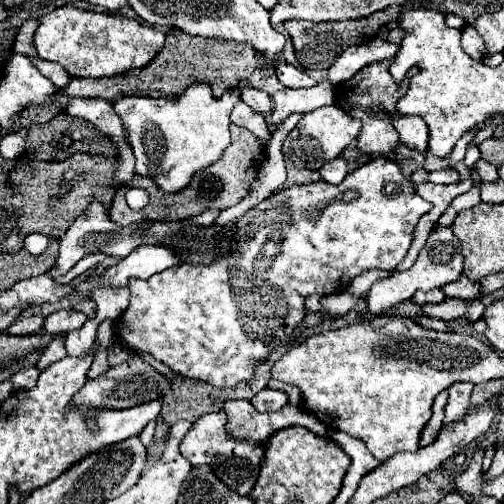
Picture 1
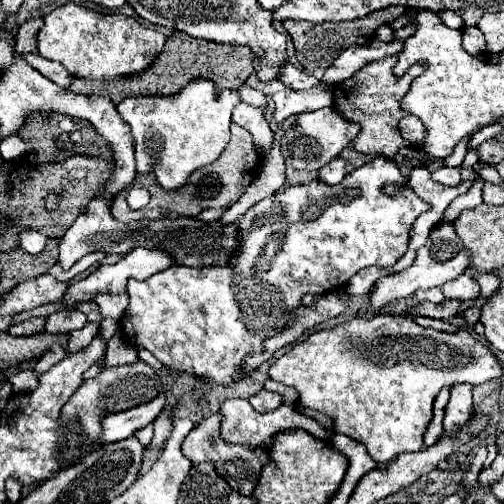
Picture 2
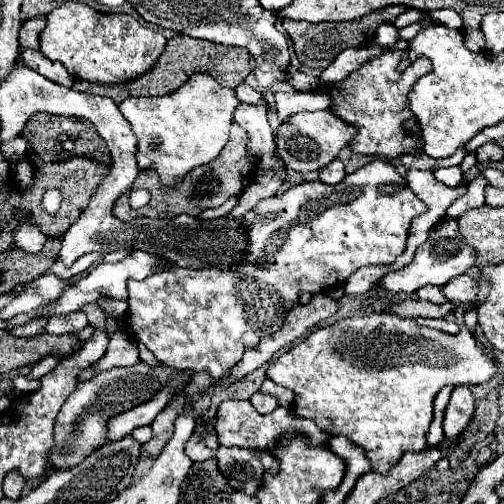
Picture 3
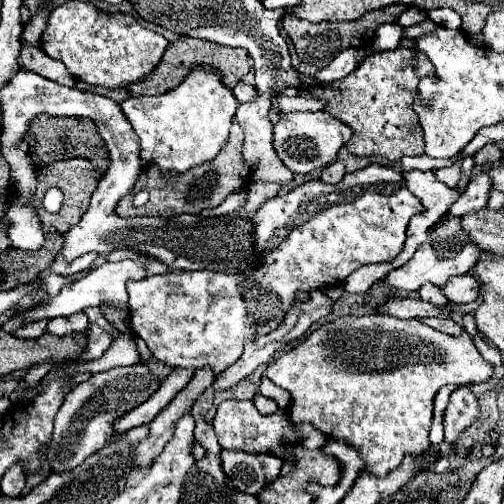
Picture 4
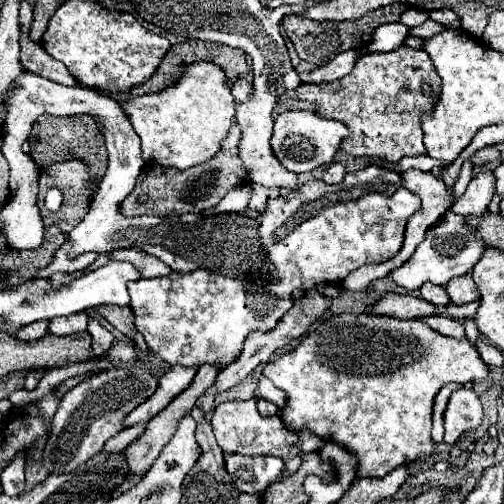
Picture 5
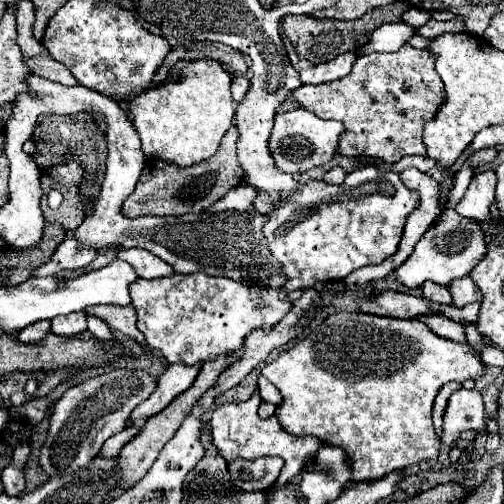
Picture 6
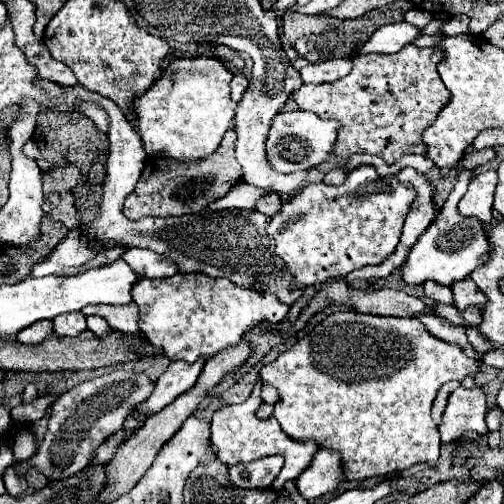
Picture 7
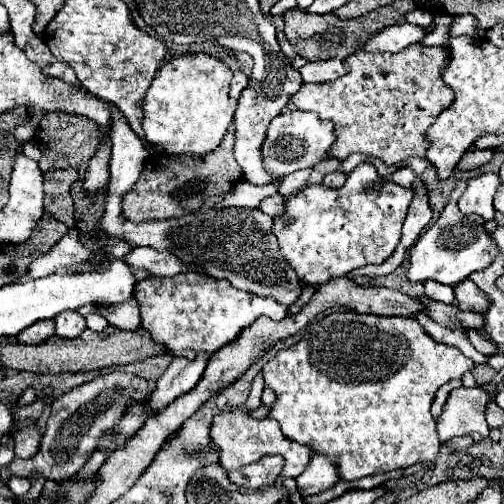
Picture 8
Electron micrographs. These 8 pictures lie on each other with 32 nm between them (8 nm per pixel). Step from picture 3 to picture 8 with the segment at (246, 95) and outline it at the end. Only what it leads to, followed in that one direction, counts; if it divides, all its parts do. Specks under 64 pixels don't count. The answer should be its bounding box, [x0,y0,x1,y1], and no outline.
[230,70,248,100]

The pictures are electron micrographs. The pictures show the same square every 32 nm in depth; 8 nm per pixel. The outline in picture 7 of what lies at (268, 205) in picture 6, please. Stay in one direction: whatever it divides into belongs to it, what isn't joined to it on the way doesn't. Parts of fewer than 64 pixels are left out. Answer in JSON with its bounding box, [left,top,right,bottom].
[256,192,282,216]

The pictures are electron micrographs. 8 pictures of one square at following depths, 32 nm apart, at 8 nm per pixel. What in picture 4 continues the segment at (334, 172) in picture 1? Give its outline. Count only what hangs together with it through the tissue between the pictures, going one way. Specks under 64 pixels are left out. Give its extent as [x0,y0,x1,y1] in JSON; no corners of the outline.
[320,160,346,184]

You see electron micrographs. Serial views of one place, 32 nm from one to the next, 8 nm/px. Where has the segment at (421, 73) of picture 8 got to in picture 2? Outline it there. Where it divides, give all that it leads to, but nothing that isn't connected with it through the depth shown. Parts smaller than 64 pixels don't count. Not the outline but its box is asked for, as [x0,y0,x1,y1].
[332,54,424,158]

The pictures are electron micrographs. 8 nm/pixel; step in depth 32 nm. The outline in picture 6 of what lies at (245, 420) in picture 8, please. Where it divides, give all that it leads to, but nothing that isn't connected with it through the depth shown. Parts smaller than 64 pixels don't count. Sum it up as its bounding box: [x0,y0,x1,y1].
[210,392,320,486]

